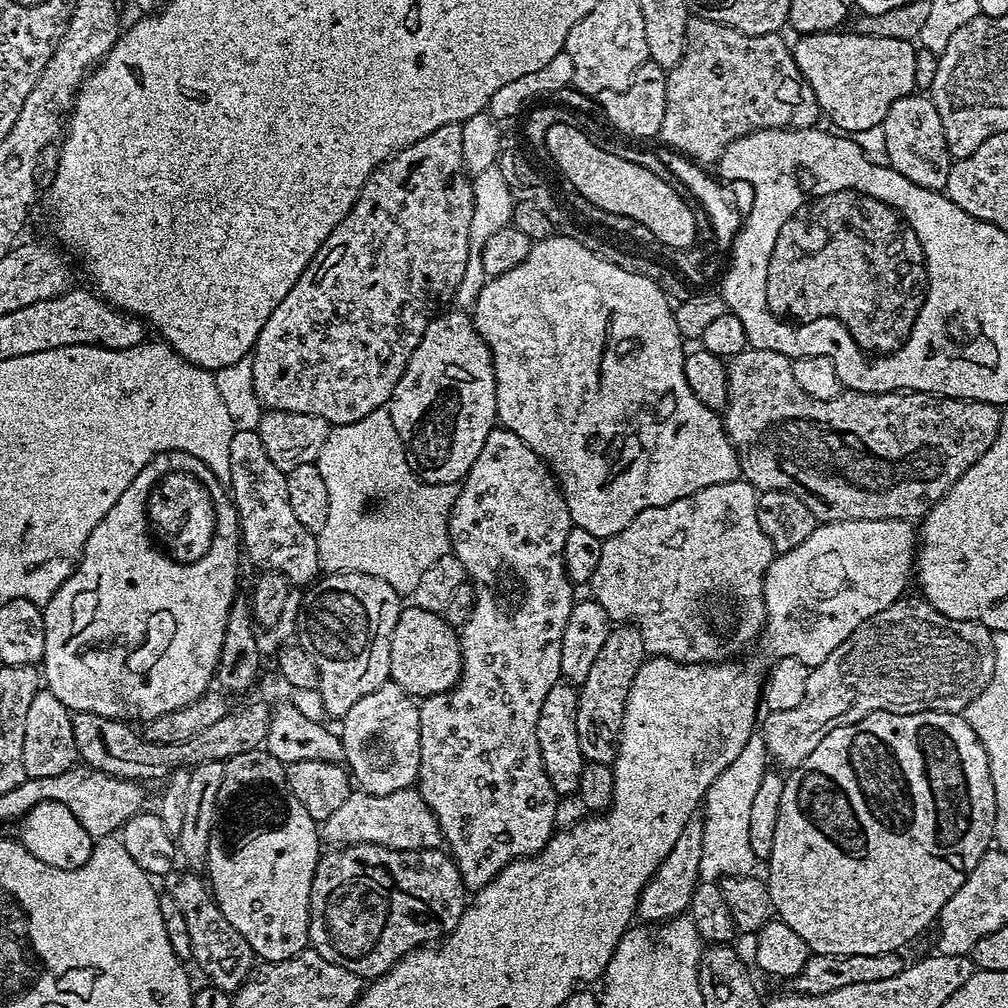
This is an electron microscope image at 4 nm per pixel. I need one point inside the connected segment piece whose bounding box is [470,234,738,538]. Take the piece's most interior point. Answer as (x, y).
(589, 363)

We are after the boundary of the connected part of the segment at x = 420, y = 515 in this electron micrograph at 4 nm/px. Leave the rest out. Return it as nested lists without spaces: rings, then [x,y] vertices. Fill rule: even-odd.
[[[387,407],[366,414],[353,424],[338,424],[329,431],[326,446],[318,454],[315,466],[326,482],[330,494],[330,518],[316,537],[318,558],[325,573],[361,572],[382,578],[401,594],[410,594],[422,573],[434,566],[438,558],[449,555],[448,515],[456,501],[455,484],[425,484],[414,471],[404,451],[398,430],[392,428],[392,415]]]

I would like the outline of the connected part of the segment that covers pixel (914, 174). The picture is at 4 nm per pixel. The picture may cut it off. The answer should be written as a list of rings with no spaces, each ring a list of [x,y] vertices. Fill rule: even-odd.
[[[919,94],[898,98],[898,102],[894,102],[886,110],[882,127],[885,132],[884,155],[887,167],[893,168],[898,174],[902,174],[902,178],[919,188],[943,189],[948,177],[950,157],[942,134],[942,124],[931,99]]]

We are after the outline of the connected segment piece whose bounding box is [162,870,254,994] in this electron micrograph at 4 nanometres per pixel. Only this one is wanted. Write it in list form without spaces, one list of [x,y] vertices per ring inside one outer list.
[[[173,870],[163,877],[163,891],[170,898],[174,898],[174,903],[178,905],[178,910],[182,910],[182,914],[186,917],[186,927],[190,935],[190,944],[192,952],[192,960],[194,964],[208,975],[207,983],[212,988],[220,988],[222,991],[232,994],[236,989],[244,985],[245,980],[249,979],[254,972],[254,957],[252,955],[252,947],[250,942],[246,942],[246,938],[242,938],[242,934],[238,934],[238,930],[234,930],[234,926],[230,926],[230,922],[226,922],[226,914],[222,914],[220,907],[216,905],[216,899],[212,896],[212,889],[206,883],[205,877],[200,876],[199,871],[188,870],[192,872],[184,872],[179,876],[179,871]]]

